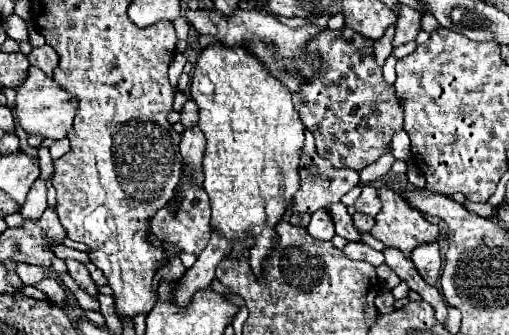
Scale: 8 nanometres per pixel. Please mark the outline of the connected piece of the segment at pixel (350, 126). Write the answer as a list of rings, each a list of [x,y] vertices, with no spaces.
[[[346,26],[340,30],[320,30],[306,50],[322,56],[326,72],[322,72],[322,80],[314,76],[310,84],[302,84],[292,96],[304,128],[316,138],[320,156],[330,160],[334,168],[362,170],[376,162],[388,152],[392,136],[400,132],[404,124],[402,98],[398,98],[394,84],[388,84],[382,78],[382,68],[378,66],[376,56],[362,56],[362,52],[358,52],[366,40],[366,36],[358,36],[358,32]]]

